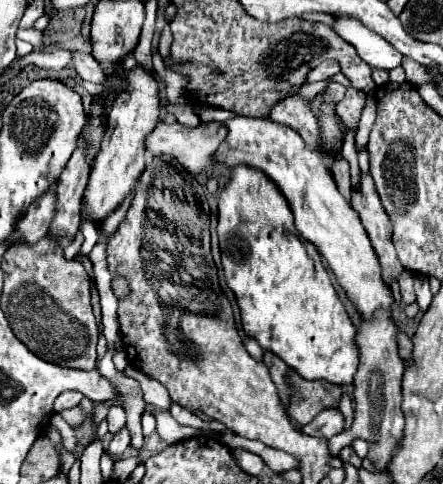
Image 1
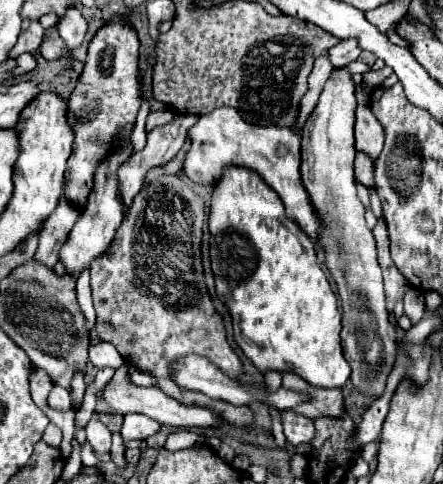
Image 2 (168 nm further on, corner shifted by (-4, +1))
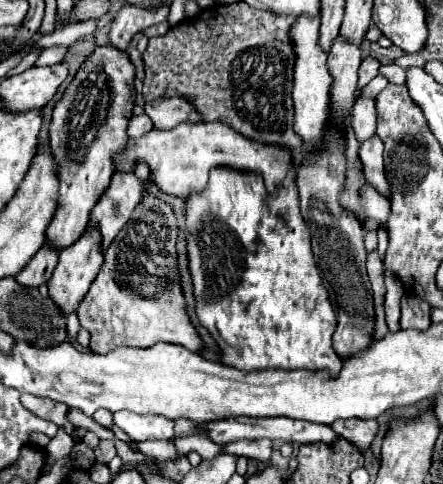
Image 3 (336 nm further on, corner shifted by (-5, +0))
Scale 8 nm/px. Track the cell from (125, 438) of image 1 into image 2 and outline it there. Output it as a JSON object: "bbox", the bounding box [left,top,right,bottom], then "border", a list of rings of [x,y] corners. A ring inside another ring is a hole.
{"bbox":[120,414,162,442],"border":[[[126,414],[120,434],[126,442],[128,440],[148,440],[150,436],[160,432],[160,428],[162,428],[160,422],[146,418],[144,414]]]}

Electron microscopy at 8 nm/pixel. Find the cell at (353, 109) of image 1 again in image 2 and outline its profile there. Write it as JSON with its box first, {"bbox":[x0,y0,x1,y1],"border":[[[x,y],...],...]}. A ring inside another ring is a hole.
{"bbox":[356,86,384,160],"border":[[[358,86],[356,98],[356,150],[368,154],[370,160],[378,160],[384,146],[384,130],[370,110],[370,94]]]}

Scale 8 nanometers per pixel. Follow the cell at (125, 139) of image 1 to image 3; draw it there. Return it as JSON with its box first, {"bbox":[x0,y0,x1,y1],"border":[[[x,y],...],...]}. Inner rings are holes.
{"bbox":[47,225,103,315],"border":[[[93,225],[91,229],[85,229],[85,233],[73,245],[61,249],[61,253],[59,253],[59,263],[57,263],[51,279],[47,281],[47,285],[49,285],[51,299],[55,299],[59,303],[59,307],[63,307],[65,315],[69,315],[71,311],[77,309],[77,305],[81,303],[83,295],[89,291],[89,285],[93,283],[95,275],[99,273],[99,269],[103,265],[101,241],[103,241],[101,231],[97,225]]]}

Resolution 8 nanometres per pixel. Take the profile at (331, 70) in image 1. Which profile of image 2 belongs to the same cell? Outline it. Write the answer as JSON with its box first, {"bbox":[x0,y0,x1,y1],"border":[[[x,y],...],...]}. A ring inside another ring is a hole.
{"bbox":[330,38,362,66],"border":[[[344,38],[338,42],[338,46],[330,48],[330,62],[332,66],[346,66],[354,60],[358,60],[362,48],[358,46],[358,42],[354,42],[354,38]]]}

